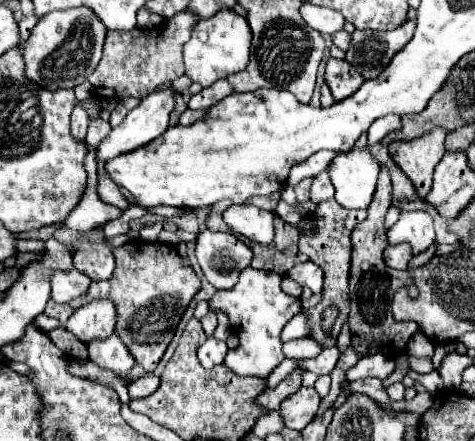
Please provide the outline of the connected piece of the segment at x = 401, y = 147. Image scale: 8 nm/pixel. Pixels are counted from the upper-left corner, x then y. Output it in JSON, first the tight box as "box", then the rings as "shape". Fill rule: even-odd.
{"box":[388,127,446,197],"shape":[[[434,127],[412,141],[392,141],[388,145],[394,161],[404,169],[422,197],[426,197],[432,189],[432,171],[446,151],[444,139],[446,129]]]}

